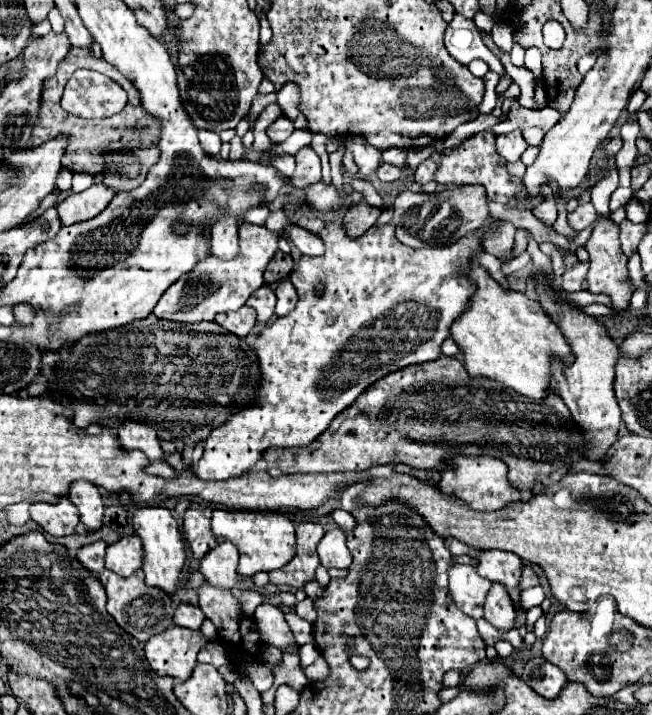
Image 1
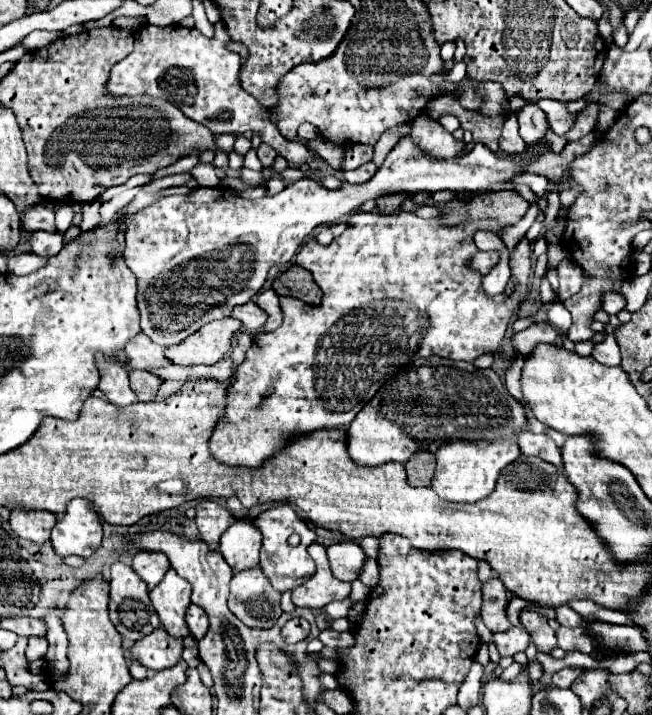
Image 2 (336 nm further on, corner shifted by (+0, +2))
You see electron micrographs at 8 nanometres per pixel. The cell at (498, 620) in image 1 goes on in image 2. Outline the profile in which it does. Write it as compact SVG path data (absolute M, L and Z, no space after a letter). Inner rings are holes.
M509 628L507 632L493 634L493 642L501 656L513 656L517 652L525 652L529 646L529 634L521 628Z

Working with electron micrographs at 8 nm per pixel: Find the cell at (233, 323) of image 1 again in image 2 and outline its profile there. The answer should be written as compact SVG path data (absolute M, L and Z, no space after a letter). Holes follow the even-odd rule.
M235 318L213 320L203 326L199 332L185 338L179 346L171 346L165 350L165 356L173 360L173 364L215 364L231 350L233 334L241 330L241 322Z

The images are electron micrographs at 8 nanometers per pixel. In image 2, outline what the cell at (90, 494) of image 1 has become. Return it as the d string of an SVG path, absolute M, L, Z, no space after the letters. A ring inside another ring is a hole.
M75 498L67 504L67 510L59 514L55 530L51 530L51 542L59 556L83 556L89 558L103 538L101 514L85 498Z

